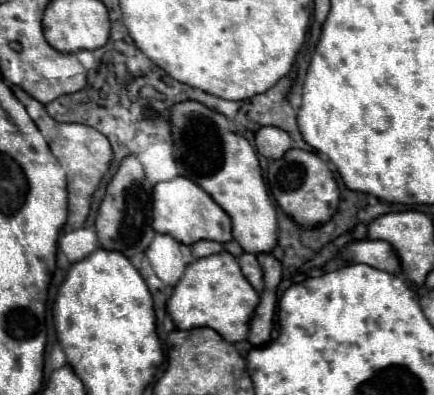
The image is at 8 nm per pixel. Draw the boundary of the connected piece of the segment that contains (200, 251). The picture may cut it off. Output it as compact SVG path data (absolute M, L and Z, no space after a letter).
M198 241L192 245L192 257L194 259L202 259L202 257L210 257L222 253L222 245L216 241Z

